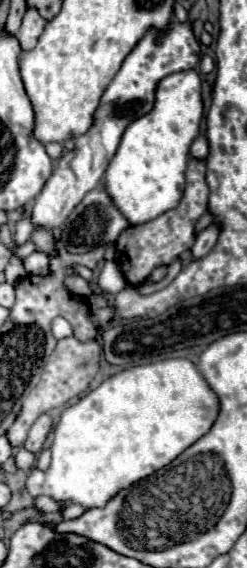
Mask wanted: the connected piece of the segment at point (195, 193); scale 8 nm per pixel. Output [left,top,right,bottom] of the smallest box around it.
[115,158,209,286]

